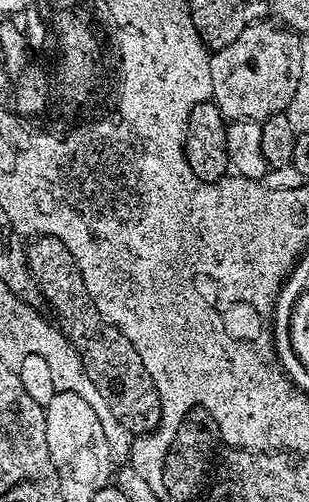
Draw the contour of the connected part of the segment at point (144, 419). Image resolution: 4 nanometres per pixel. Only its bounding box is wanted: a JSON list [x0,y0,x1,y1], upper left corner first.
[26,236,162,436]

